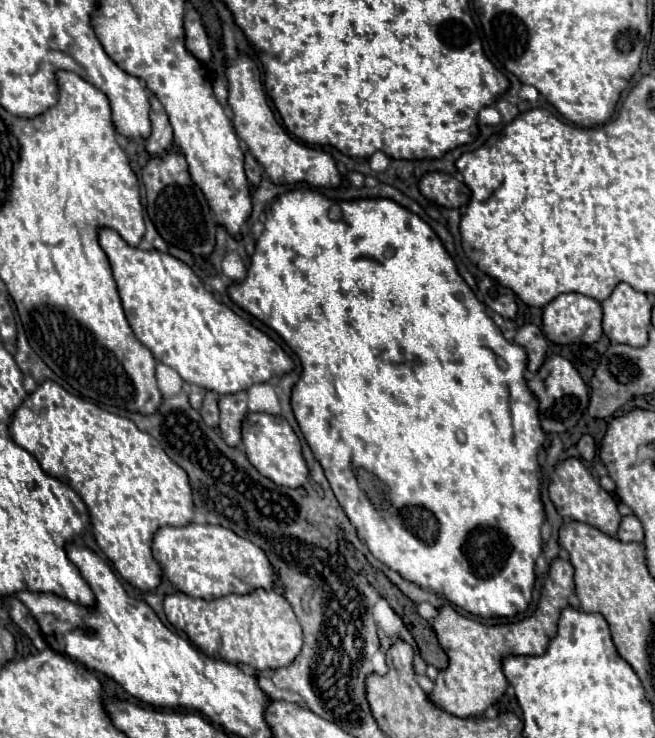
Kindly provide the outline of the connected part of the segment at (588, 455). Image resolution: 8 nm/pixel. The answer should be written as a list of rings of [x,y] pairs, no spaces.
[[[589,434],[581,436],[581,440],[577,442],[577,450],[579,450],[583,460],[593,460],[593,456],[595,456],[595,440]]]

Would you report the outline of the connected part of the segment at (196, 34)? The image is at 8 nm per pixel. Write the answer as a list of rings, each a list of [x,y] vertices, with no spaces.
[[[187,8],[185,12],[185,42],[187,42],[187,50],[195,58],[201,58],[201,62],[209,62],[211,58],[210,38],[195,8]]]

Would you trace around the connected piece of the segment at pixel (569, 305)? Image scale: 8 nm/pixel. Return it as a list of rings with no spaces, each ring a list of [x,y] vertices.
[[[559,294],[543,308],[543,332],[555,344],[593,344],[603,336],[601,304],[583,294]]]

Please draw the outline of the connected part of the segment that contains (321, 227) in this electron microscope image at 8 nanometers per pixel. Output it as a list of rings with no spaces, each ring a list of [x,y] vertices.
[[[311,188],[281,194],[267,210],[265,230],[255,244],[247,276],[229,286],[229,298],[245,312],[273,328],[301,360],[301,376],[291,392],[291,406],[299,428],[357,534],[365,540],[371,554],[405,580],[431,588],[451,604],[469,614],[495,618],[515,616],[531,602],[535,584],[535,558],[541,554],[541,524],[545,520],[537,480],[537,448],[545,434],[539,426],[537,398],[529,392],[523,372],[527,354],[521,346],[503,338],[487,308],[459,276],[453,258],[443,248],[437,234],[417,214],[409,212],[391,198],[331,200]]]

